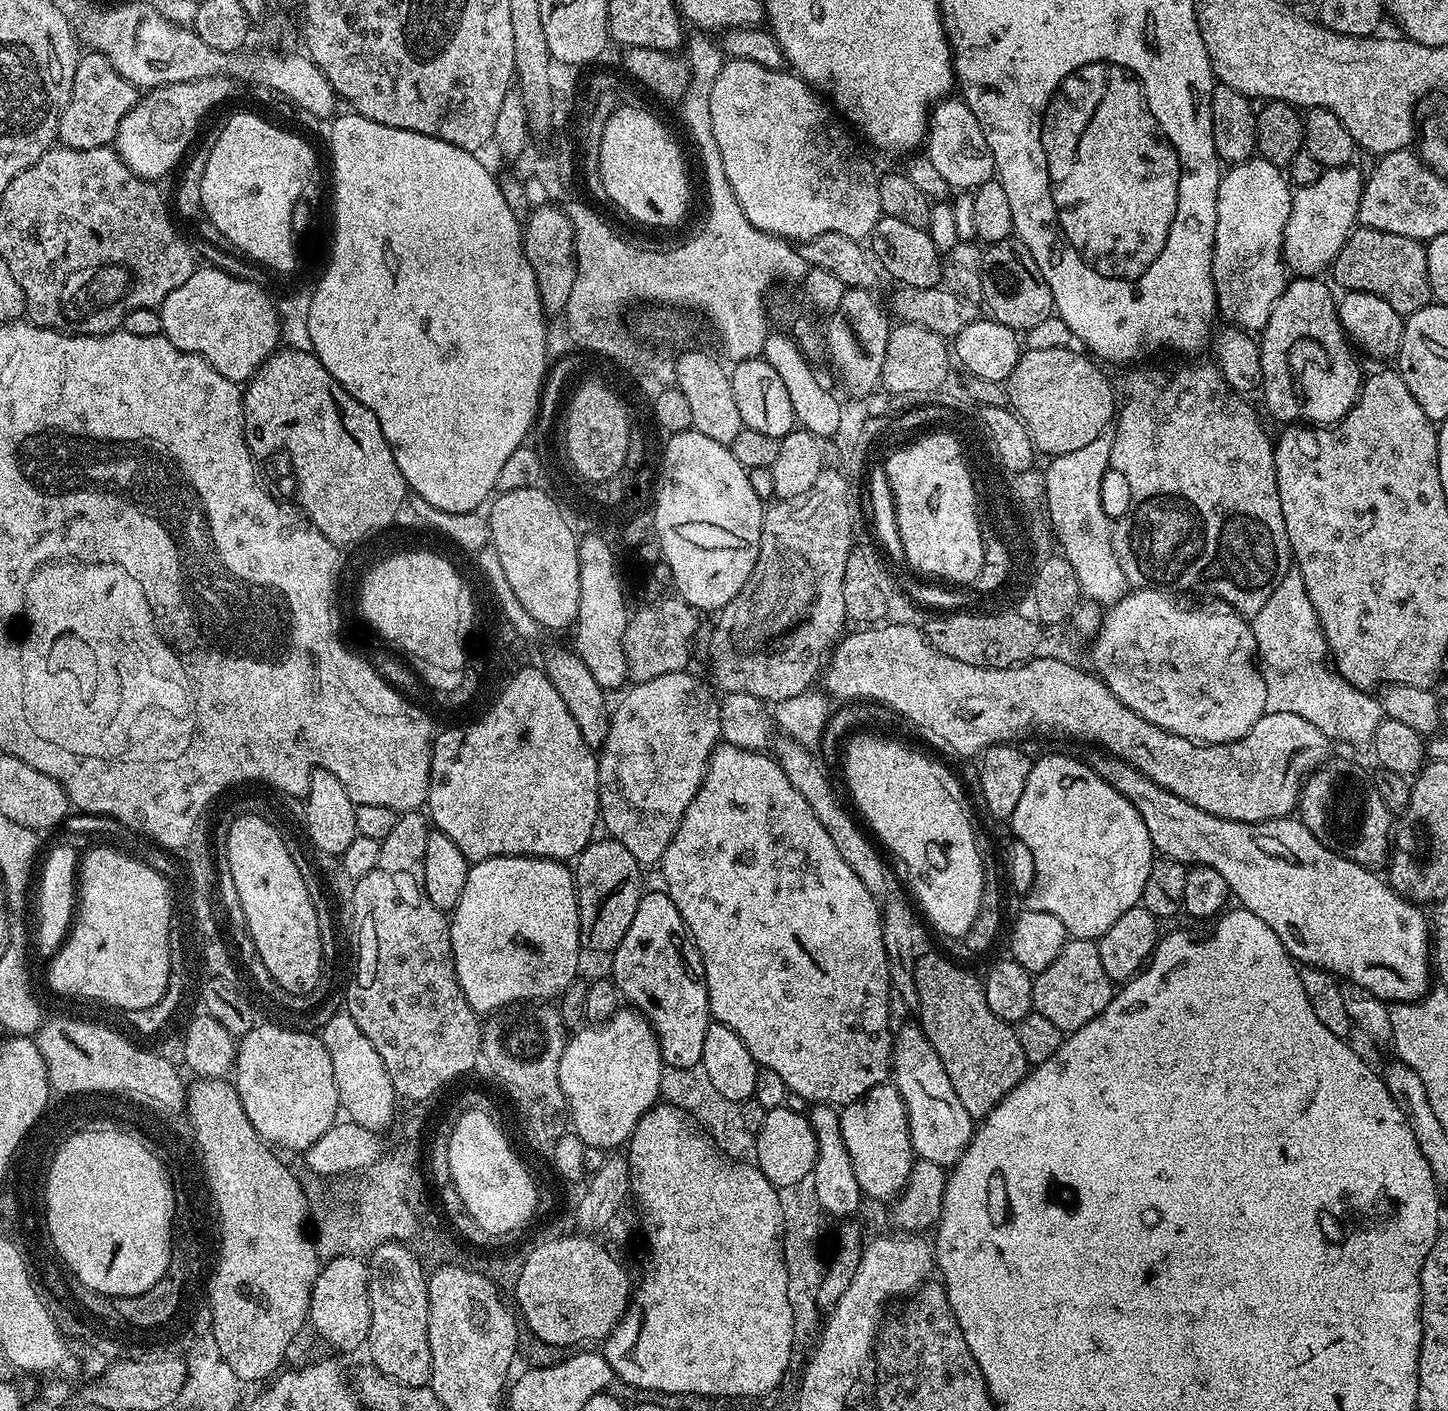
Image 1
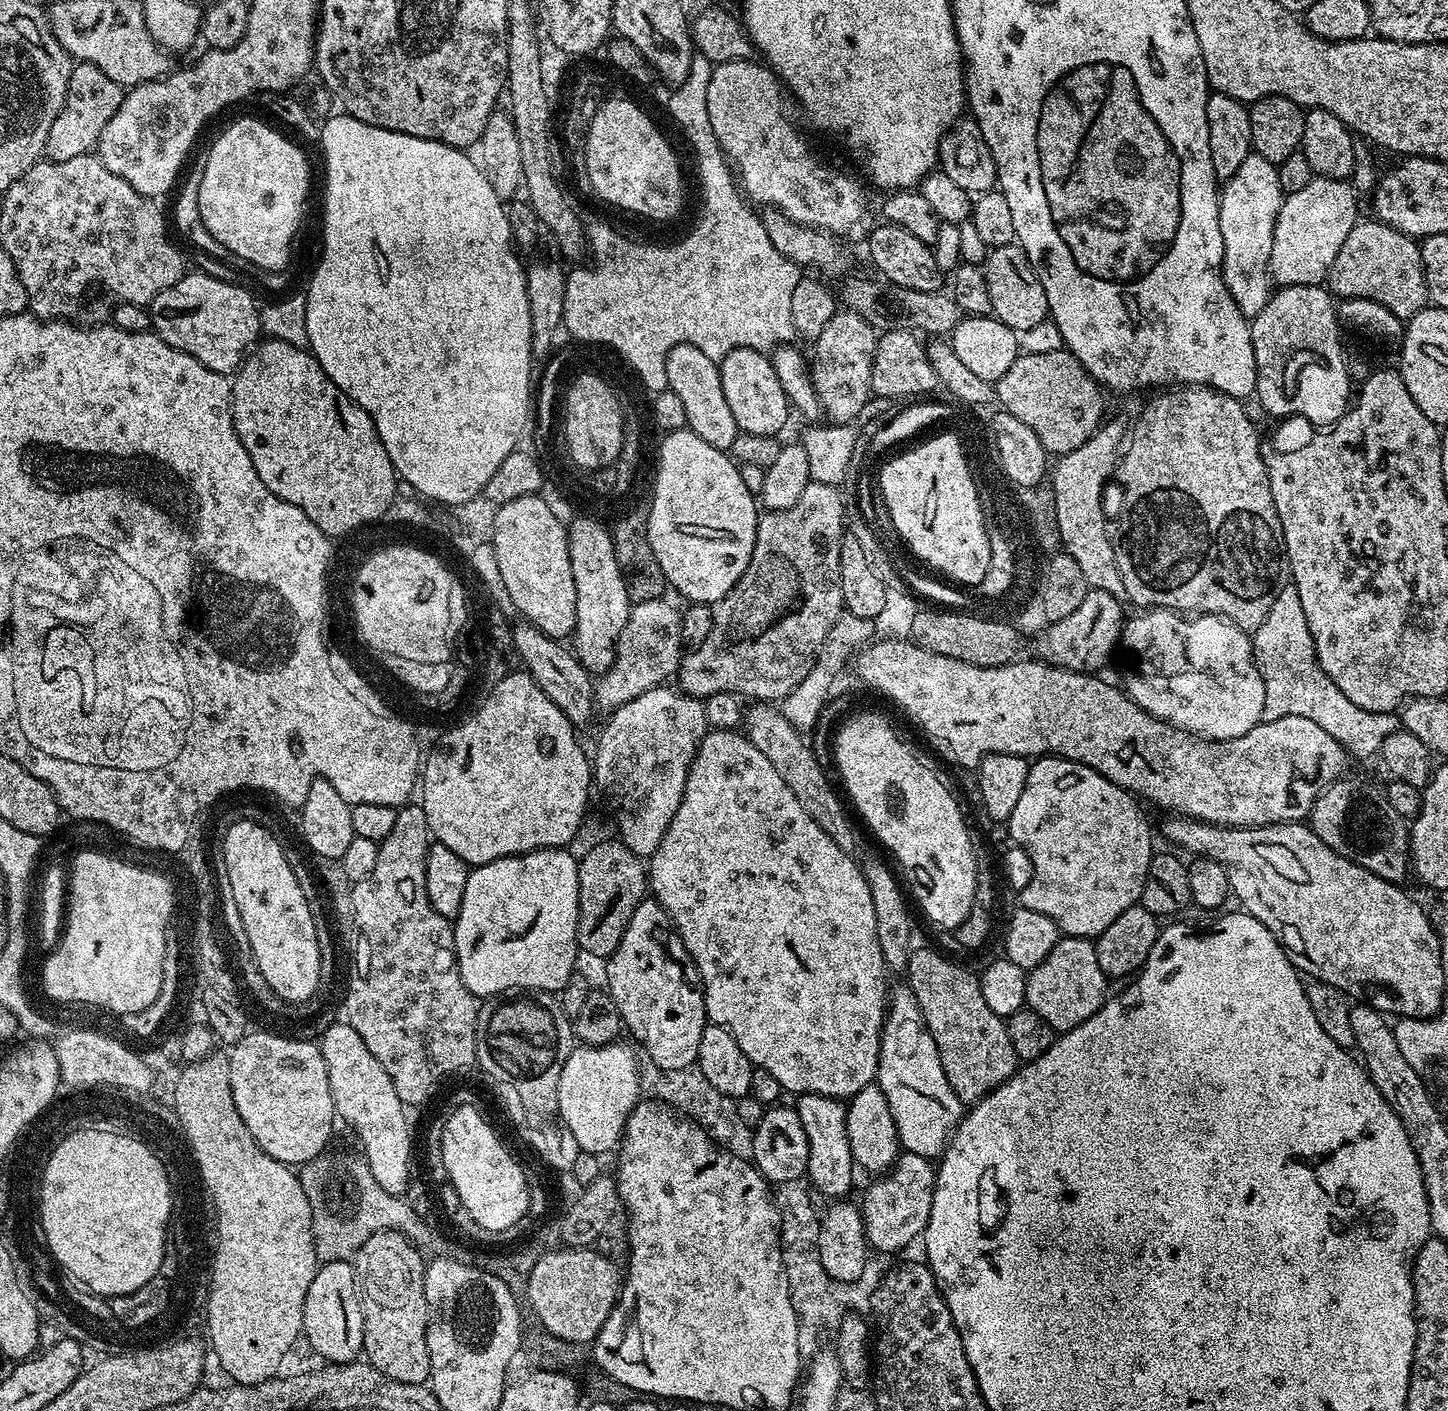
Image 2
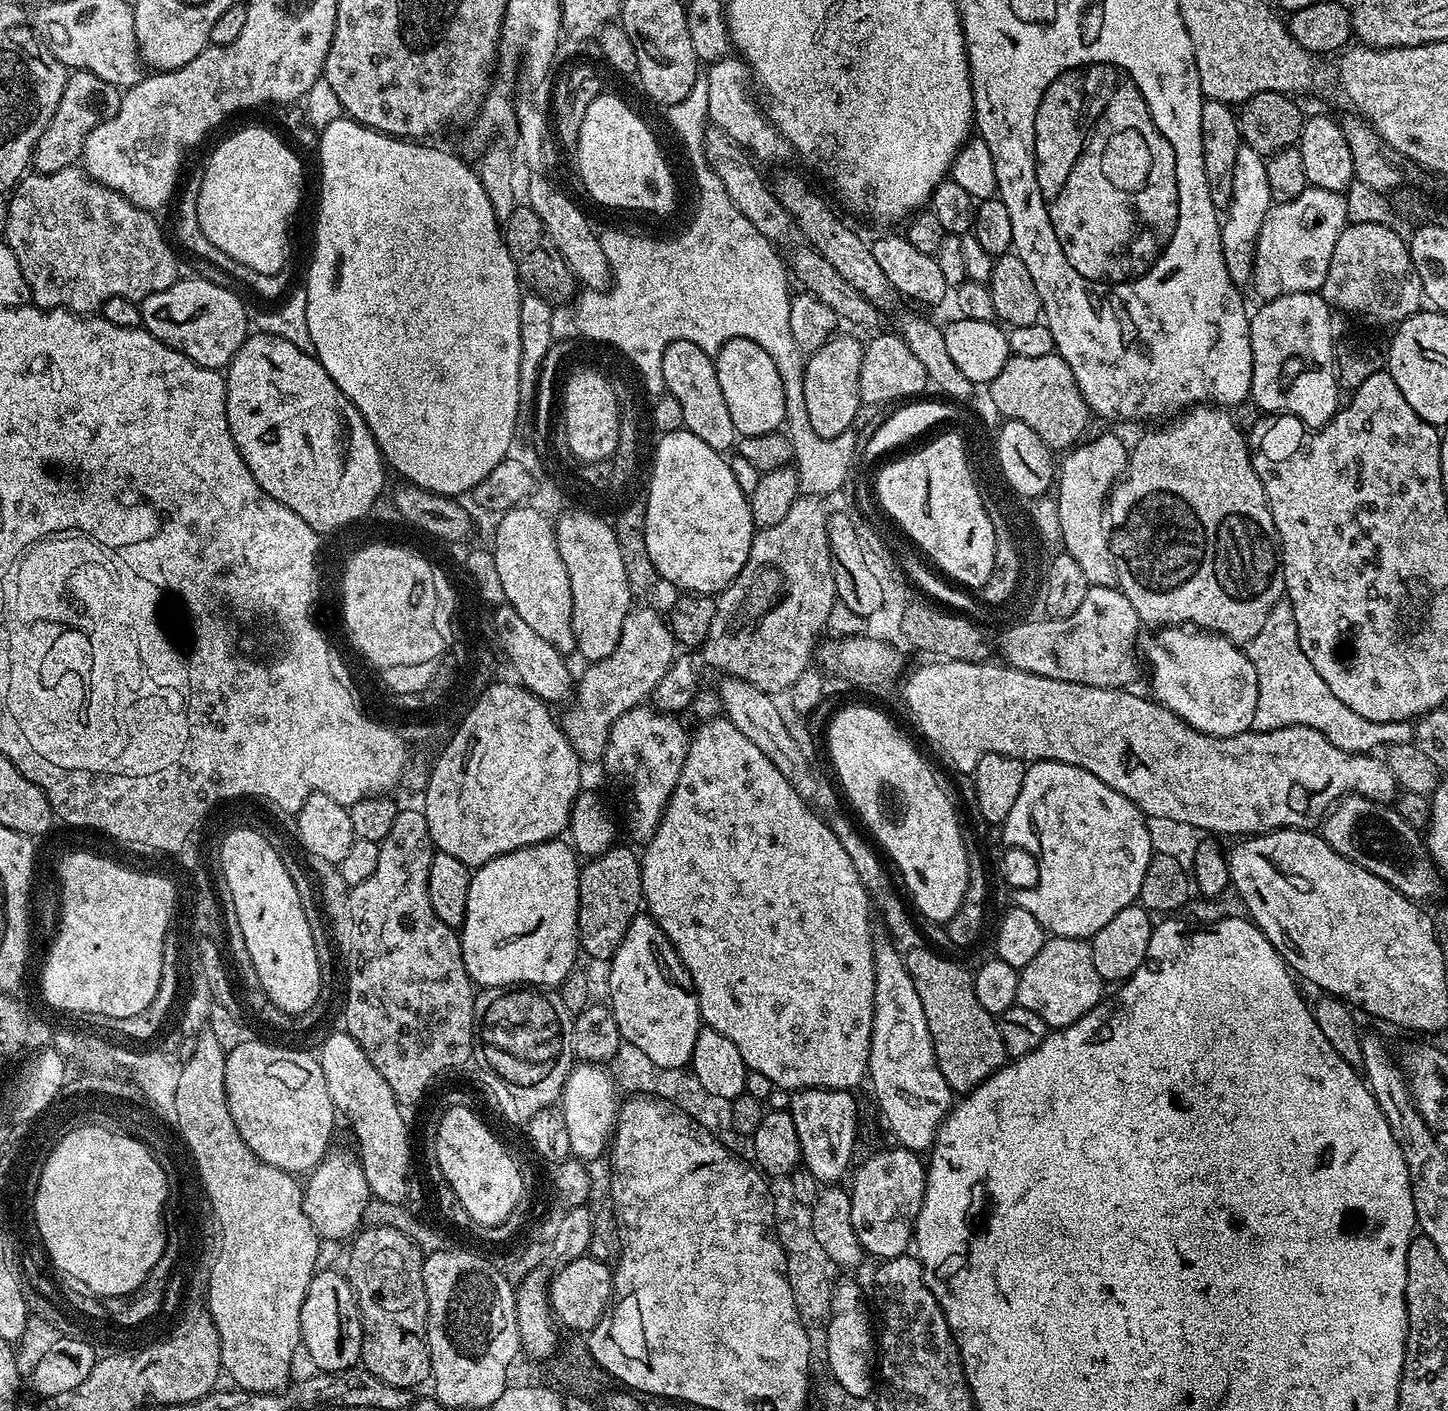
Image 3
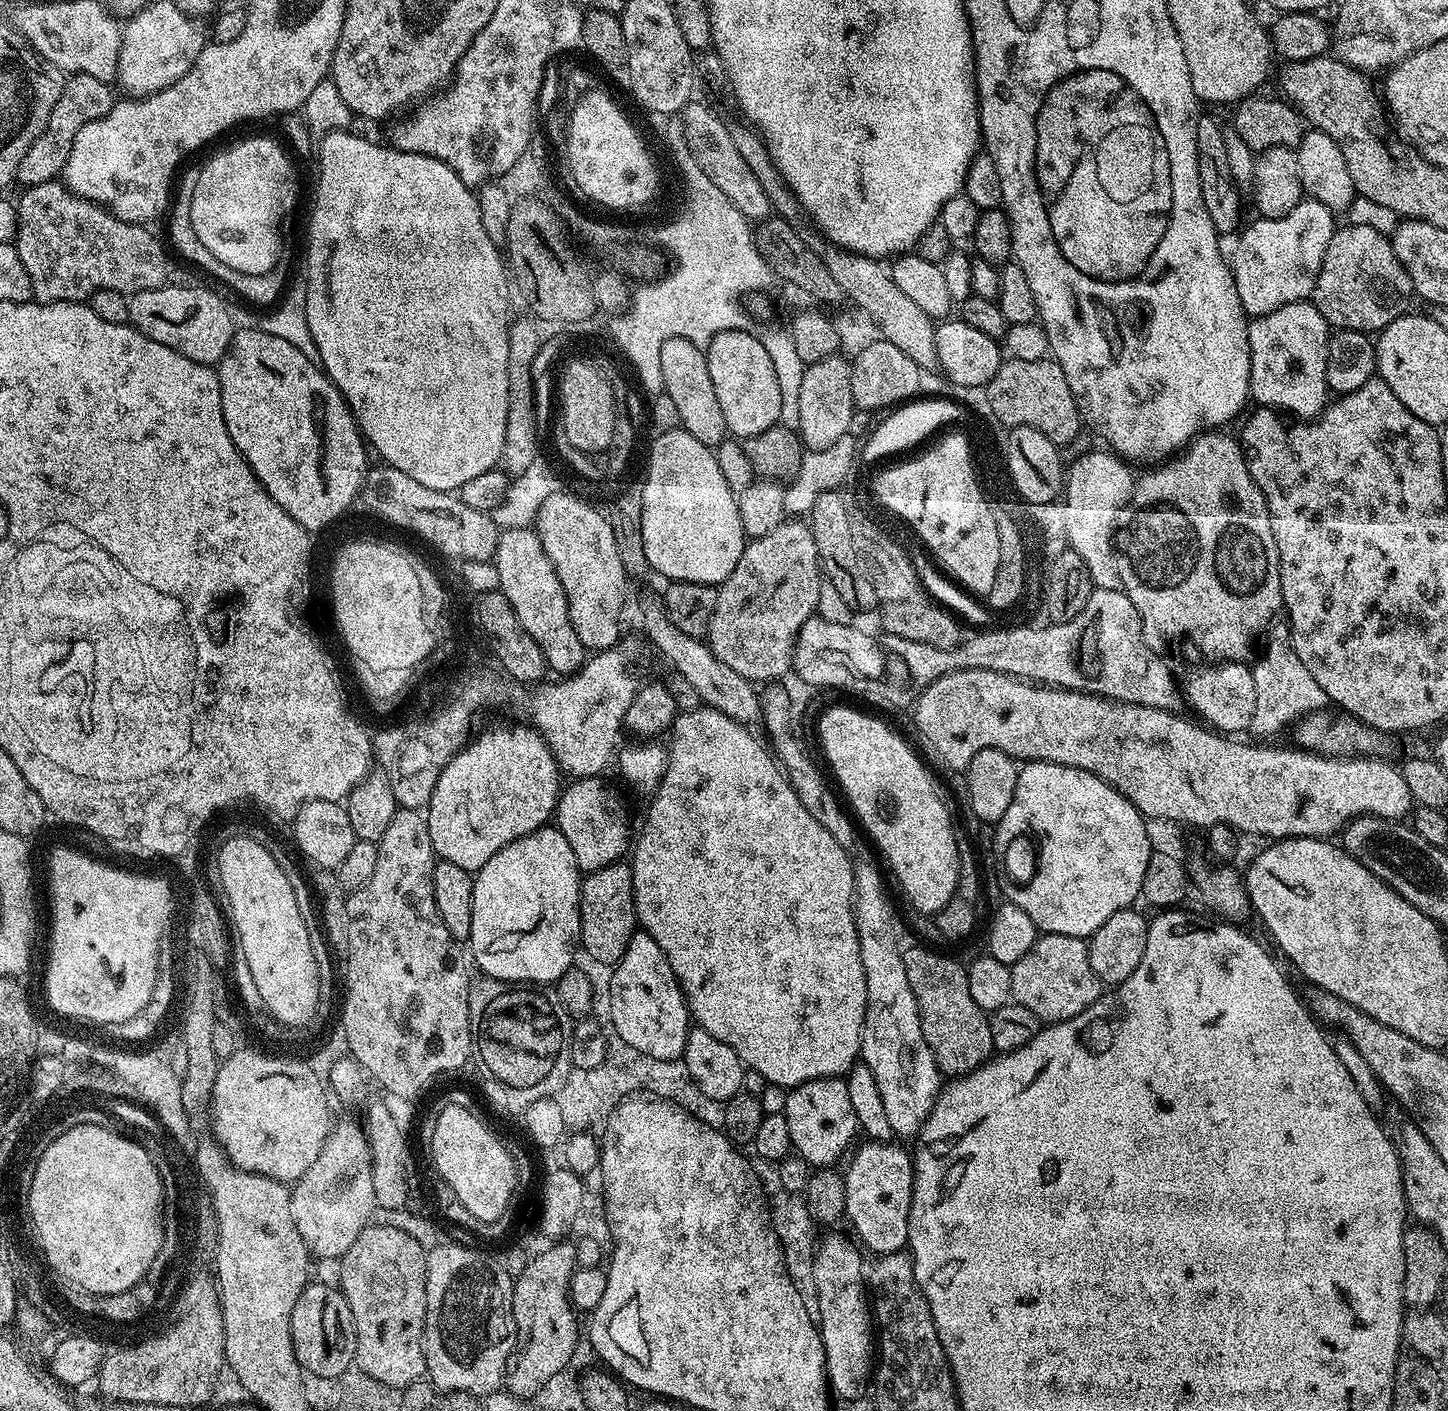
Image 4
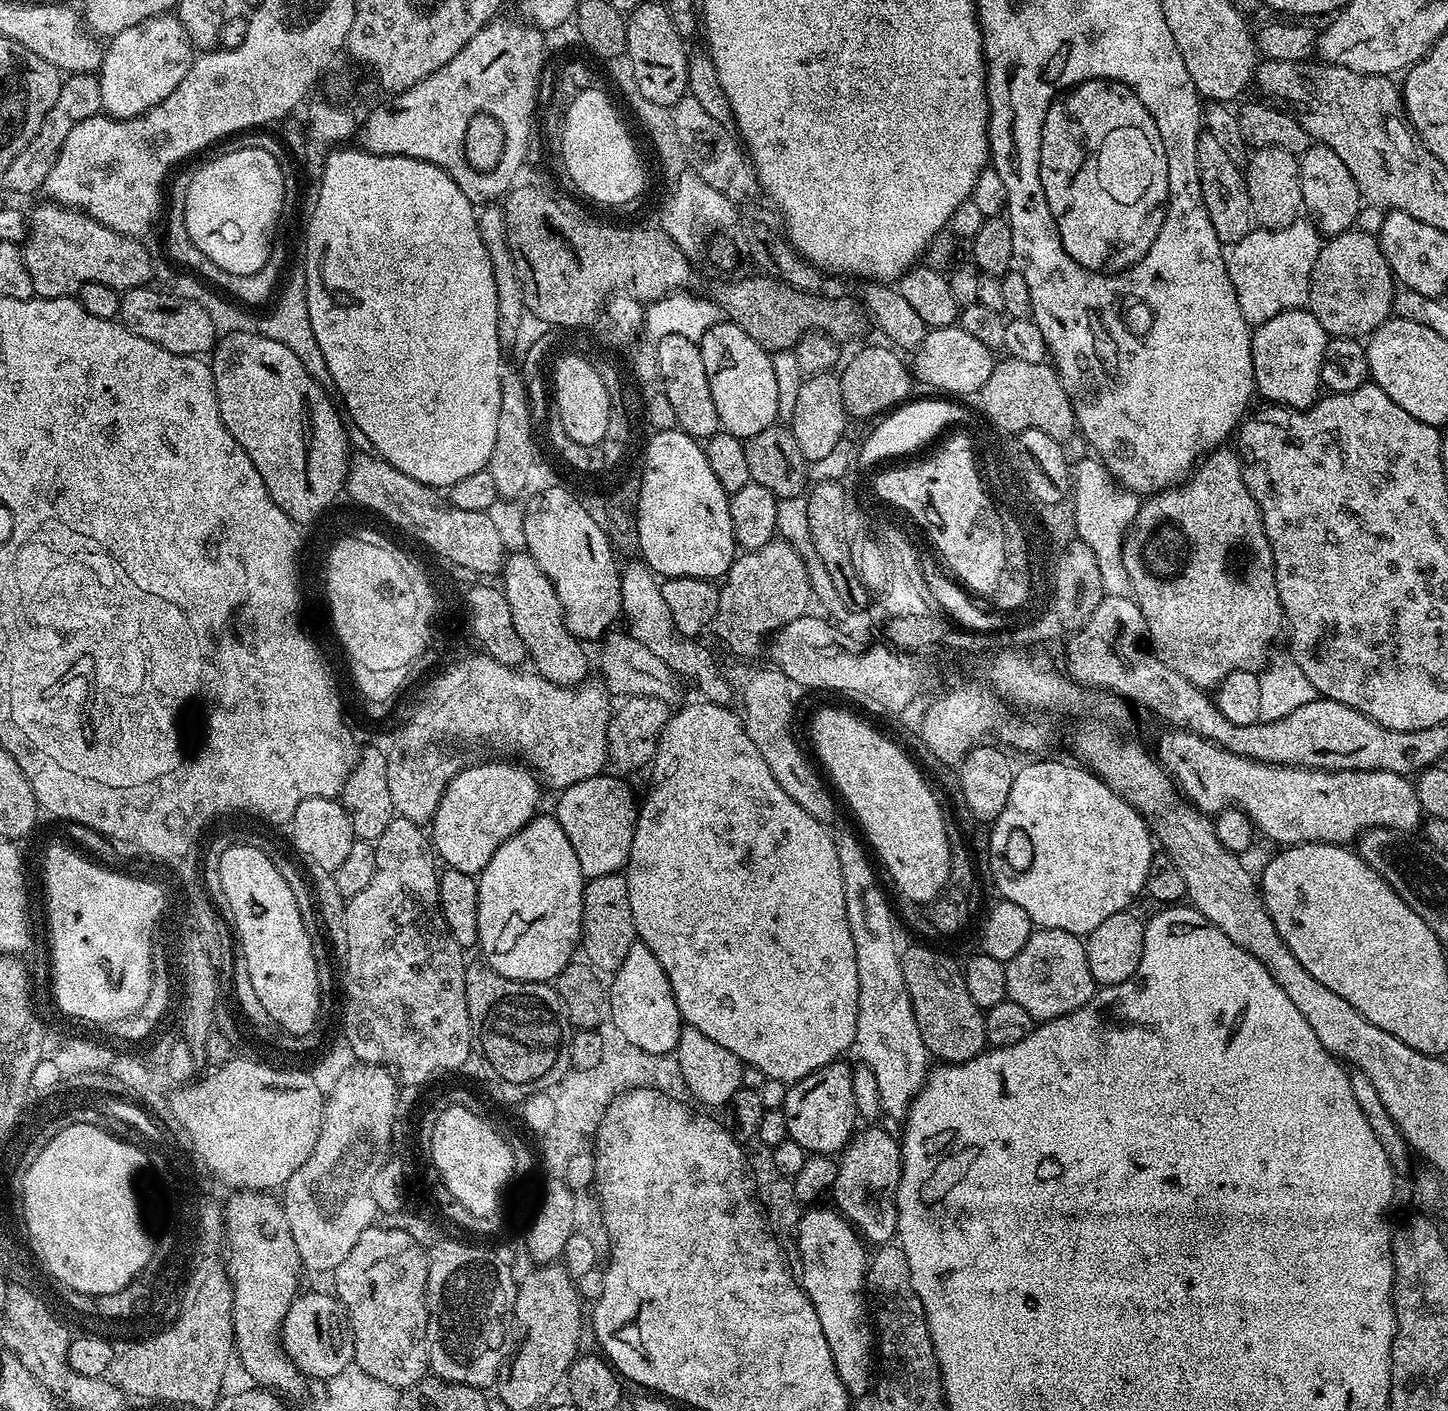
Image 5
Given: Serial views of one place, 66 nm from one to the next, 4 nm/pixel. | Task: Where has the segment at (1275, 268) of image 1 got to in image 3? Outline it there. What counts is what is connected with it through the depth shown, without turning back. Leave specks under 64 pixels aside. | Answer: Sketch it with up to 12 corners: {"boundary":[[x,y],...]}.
{"boundary":[[1241,143],[1220,225],[1226,270],[1252,283],[1273,203],[1265,157]]}

